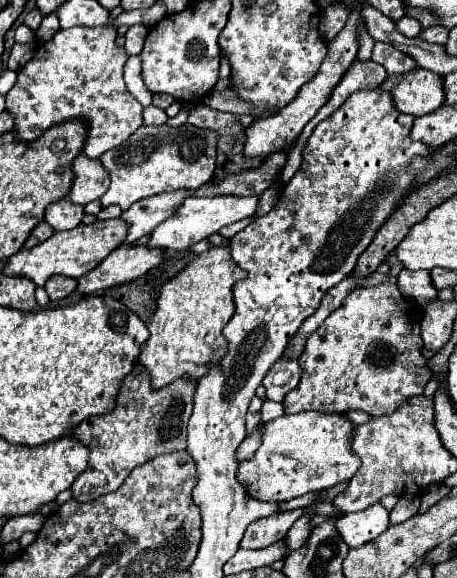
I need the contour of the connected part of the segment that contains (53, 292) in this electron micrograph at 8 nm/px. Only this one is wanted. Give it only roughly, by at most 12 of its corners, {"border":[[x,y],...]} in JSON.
{"border":[[52,276],[46,282],[50,300],[56,302],[74,292],[76,280]]}

